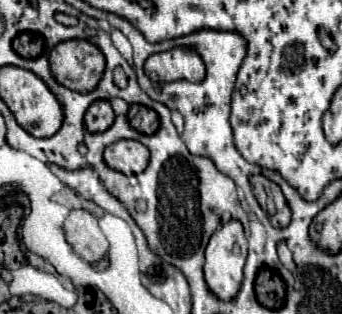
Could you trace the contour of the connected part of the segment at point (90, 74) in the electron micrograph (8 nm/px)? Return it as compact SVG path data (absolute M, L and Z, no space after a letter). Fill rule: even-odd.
M65 40L49 52L51 74L75 92L91 92L105 70L105 56L87 40Z

